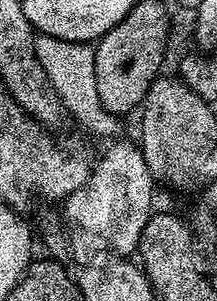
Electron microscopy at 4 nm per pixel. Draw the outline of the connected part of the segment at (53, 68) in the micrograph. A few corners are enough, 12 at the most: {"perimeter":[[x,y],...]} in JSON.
{"perimeter":[[42,36],[39,56],[68,112],[89,133],[121,129],[95,87],[94,46]]}

